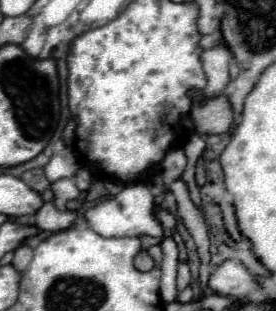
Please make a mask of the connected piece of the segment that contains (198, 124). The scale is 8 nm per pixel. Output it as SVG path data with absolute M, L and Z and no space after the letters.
M225 94L195 102L189 116L199 134L225 134L233 124L233 108Z

